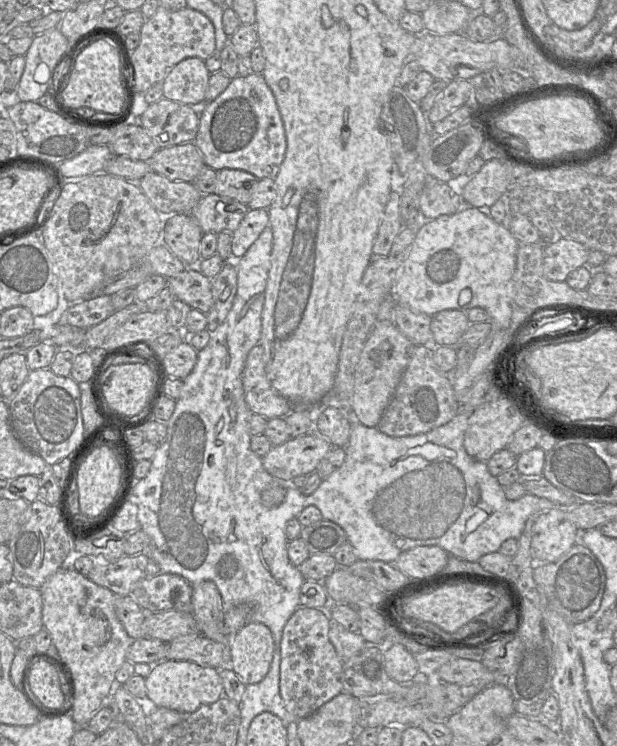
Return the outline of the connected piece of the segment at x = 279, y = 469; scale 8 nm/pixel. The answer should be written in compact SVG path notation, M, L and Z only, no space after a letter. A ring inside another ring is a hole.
M312 431L297 438L290 438L281 445L274 446L262 458L262 462L265 470L280 482L291 482L298 476L315 472L332 448L333 446L326 439Z

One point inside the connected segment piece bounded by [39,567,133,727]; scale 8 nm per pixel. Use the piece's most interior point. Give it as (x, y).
(79, 615)

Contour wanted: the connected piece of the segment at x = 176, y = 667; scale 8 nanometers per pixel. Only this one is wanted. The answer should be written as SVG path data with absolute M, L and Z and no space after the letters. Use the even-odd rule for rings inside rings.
M163 660L153 665L145 678L147 701L154 707L163 707L186 714L216 702L223 696L223 684L219 669L191 661Z

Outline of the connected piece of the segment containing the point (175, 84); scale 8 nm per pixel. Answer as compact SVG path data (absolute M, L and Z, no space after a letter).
M186 58L174 66L162 81L164 98L193 108L201 107L207 104L205 96L210 75L205 60Z

